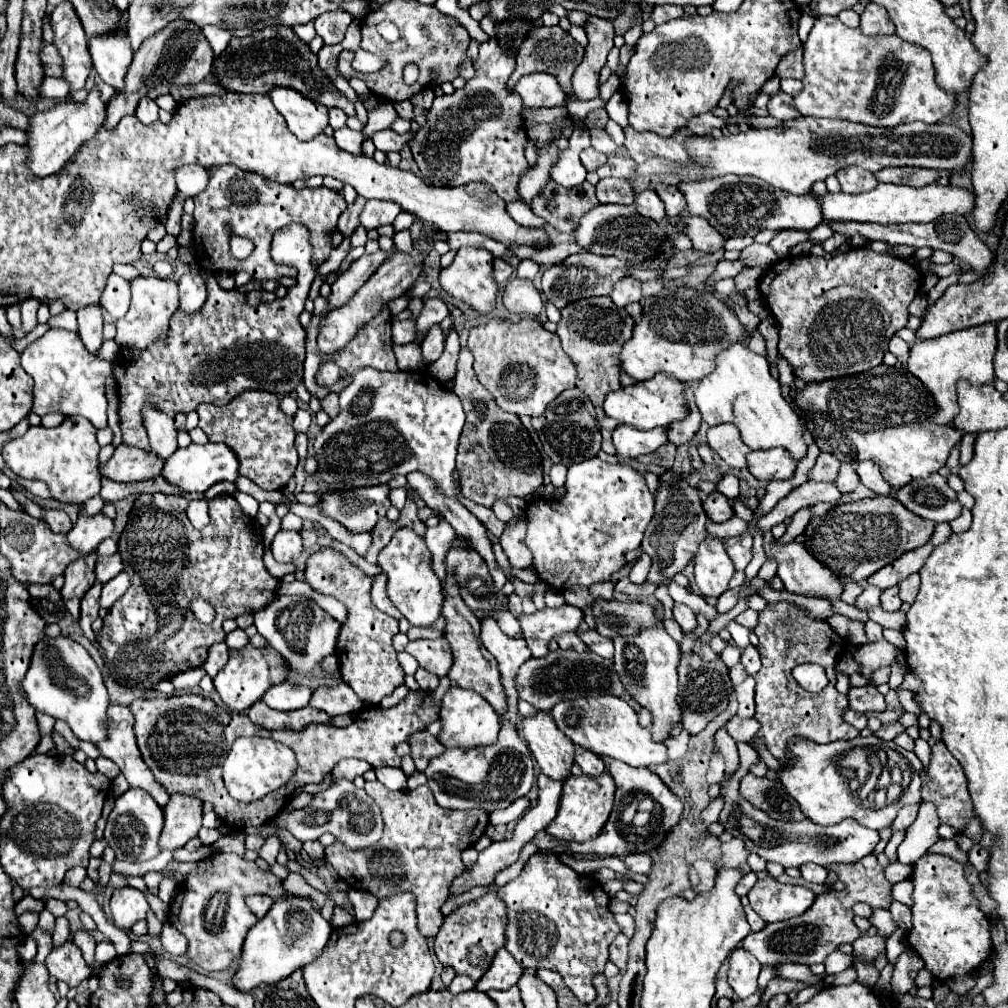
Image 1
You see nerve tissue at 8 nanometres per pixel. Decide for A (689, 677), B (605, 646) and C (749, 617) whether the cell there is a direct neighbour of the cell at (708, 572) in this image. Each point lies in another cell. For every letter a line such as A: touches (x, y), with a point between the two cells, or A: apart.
A: apart
B: apart
C: apart

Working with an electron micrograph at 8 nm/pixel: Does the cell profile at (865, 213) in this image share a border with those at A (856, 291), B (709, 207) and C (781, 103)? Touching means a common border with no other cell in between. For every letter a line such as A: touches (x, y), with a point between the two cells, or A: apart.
A: apart
B: touches (820, 210)
C: apart

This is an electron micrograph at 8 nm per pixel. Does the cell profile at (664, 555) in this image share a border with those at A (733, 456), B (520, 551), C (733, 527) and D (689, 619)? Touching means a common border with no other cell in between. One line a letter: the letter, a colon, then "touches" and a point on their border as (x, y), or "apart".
A: apart
B: apart
C: touches (705, 527)
D: apart

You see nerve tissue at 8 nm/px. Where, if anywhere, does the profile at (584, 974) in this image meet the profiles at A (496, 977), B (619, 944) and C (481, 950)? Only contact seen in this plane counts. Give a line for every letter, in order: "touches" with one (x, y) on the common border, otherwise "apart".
A: touches (513, 958)
B: touches (610, 944)
C: touches (506, 915)

